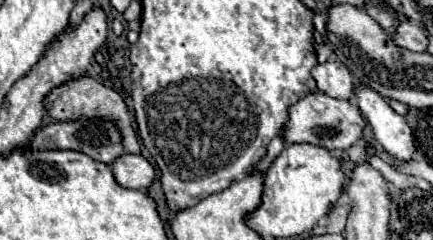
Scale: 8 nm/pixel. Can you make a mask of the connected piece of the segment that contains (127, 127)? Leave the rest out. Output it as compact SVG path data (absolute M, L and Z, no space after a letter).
M82 75L82 77L74 77L74 79L66 79L62 85L52 87L44 99L44 107L46 113L58 121L68 121L68 119L76 119L76 117L104 117L110 121L116 121L124 133L124 151L126 153L140 153L140 139L136 135L134 129L134 119L124 103L124 99L120 97L120 93L114 87L106 87L100 81Z

